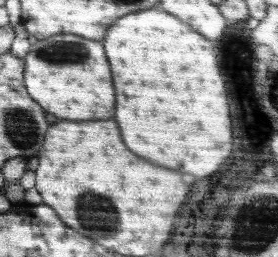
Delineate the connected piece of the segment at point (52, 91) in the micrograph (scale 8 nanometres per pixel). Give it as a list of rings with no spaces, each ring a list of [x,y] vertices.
[[[59,33],[35,42],[23,59],[27,92],[43,104],[43,110],[67,120],[107,120],[115,116],[115,92],[101,42]]]

